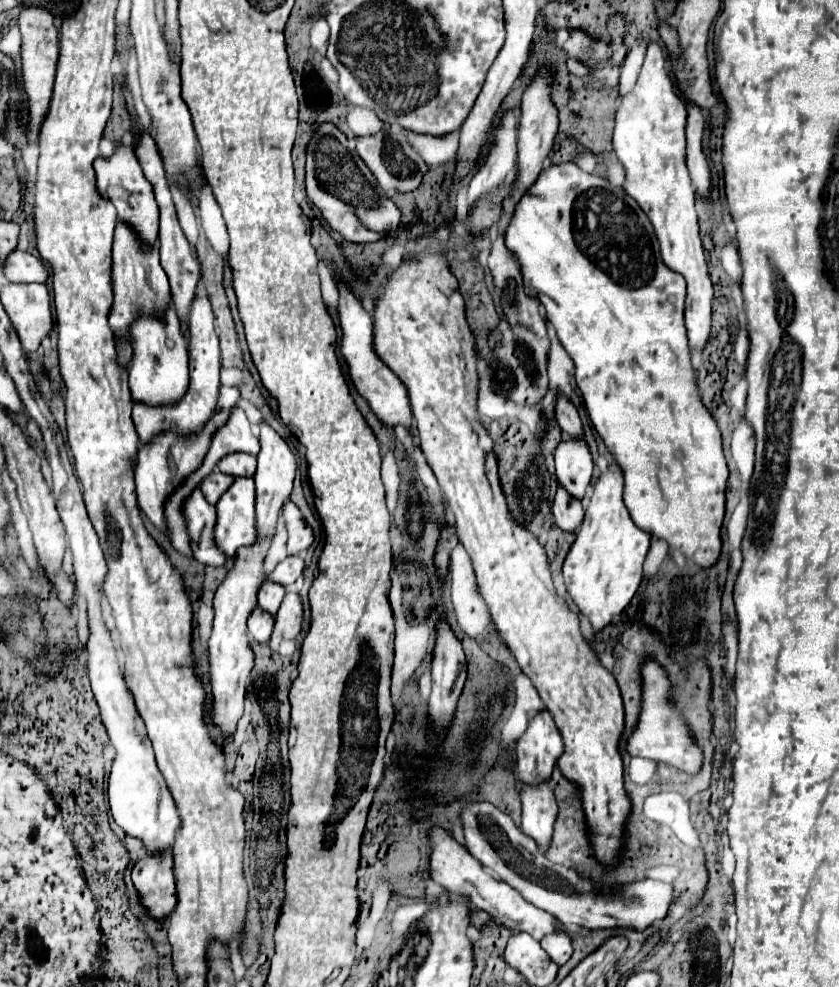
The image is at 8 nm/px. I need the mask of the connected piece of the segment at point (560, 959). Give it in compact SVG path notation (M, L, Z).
M548 934L540 940L540 944L558 966L568 962L568 958L572 956L572 942L568 934Z

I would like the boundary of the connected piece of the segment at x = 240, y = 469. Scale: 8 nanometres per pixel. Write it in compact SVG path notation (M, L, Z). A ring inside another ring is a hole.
M228 454L218 462L218 470L230 476L252 476L256 470L256 458L250 454Z

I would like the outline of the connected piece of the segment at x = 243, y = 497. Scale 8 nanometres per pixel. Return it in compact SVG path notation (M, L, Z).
M236 478L216 502L214 544L228 558L234 558L238 546L252 544L256 540L254 522L254 480Z

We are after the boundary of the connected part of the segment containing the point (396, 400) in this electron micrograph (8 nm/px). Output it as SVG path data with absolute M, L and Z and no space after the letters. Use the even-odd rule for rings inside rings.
M346 284L338 286L340 290L340 326L342 326L342 358L348 366L348 376L354 382L356 390L368 400L376 416L386 424L386 426L396 426L402 424L410 430L412 414L410 414L410 404L408 404L408 394L398 376L378 358L374 350L374 322L372 316L362 308L362 304L350 294Z

